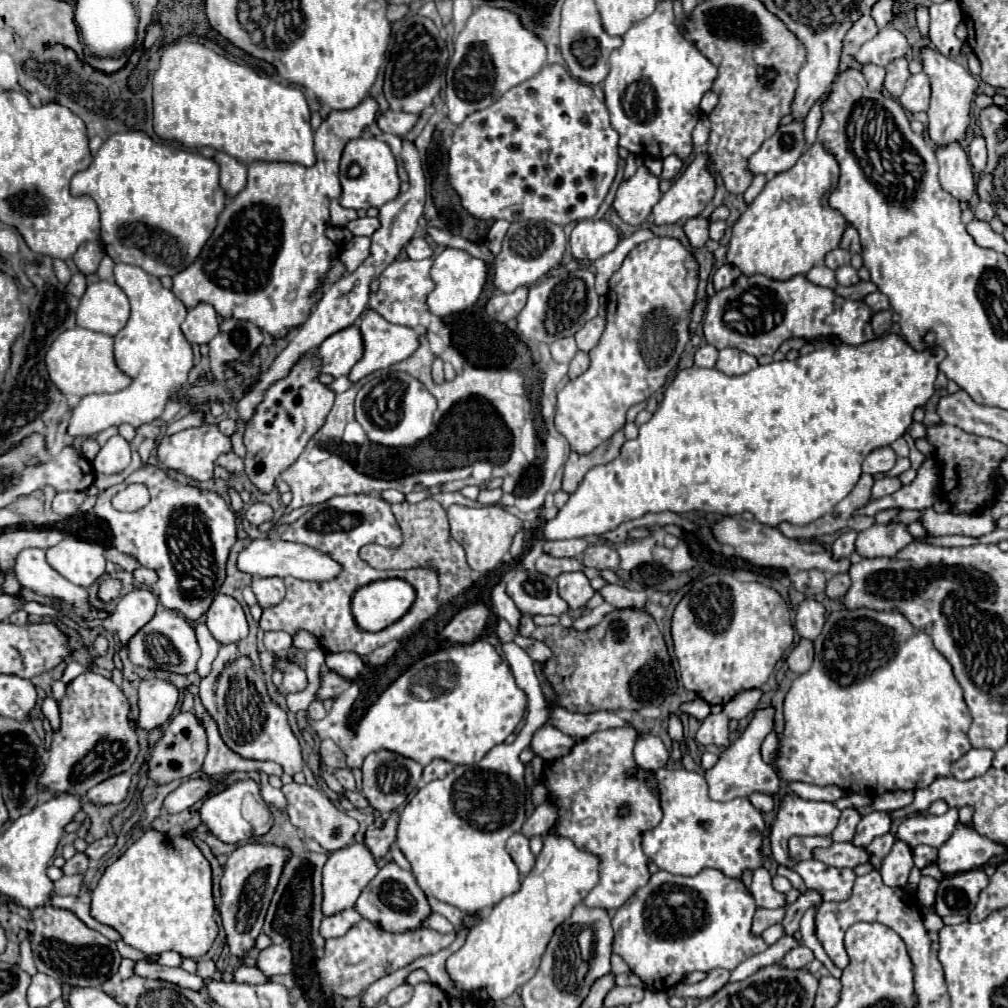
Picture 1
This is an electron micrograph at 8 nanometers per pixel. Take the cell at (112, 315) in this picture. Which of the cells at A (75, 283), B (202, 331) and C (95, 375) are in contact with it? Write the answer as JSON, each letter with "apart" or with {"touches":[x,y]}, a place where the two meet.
{"A":{"touches":[84,290]},"B":"apart","C":{"touches":[94,331]}}

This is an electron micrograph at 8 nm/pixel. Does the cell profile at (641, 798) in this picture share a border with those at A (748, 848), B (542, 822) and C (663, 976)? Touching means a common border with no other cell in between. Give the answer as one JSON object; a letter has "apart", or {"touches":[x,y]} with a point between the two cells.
{"A":{"touches":[652,827]},"B":{"touches":[556,813]},"C":{"touches":[635,893]}}

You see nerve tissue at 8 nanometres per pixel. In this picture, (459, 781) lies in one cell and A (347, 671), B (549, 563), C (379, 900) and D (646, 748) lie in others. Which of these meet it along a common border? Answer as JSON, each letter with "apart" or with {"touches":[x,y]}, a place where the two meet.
{"A":"apart","B":"apart","C":{"touches":[418,884]},"D":"apart"}

